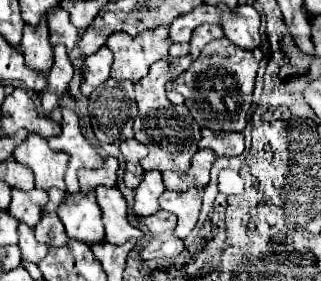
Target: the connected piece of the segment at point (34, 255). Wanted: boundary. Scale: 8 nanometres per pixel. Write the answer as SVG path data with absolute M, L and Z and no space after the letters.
M20 224L18 226L18 236L20 236L20 250L22 250L22 260L24 262L32 262L32 264L40 264L40 260L46 256L48 252L48 246L40 244L36 238L34 238L34 230L28 228L26 224Z

